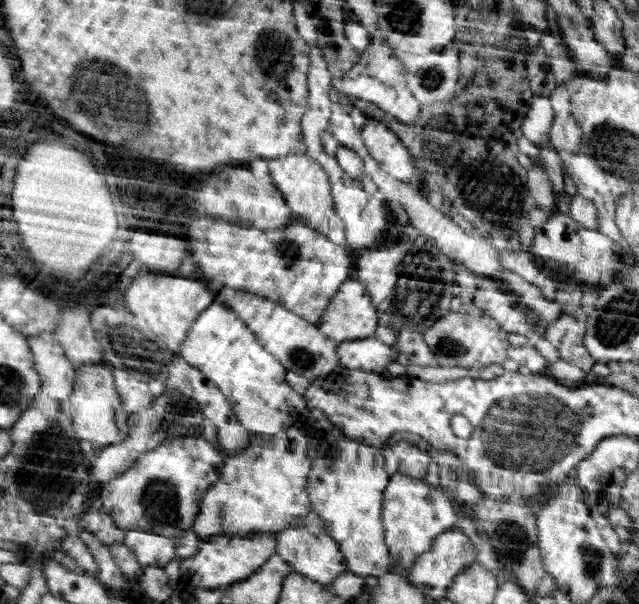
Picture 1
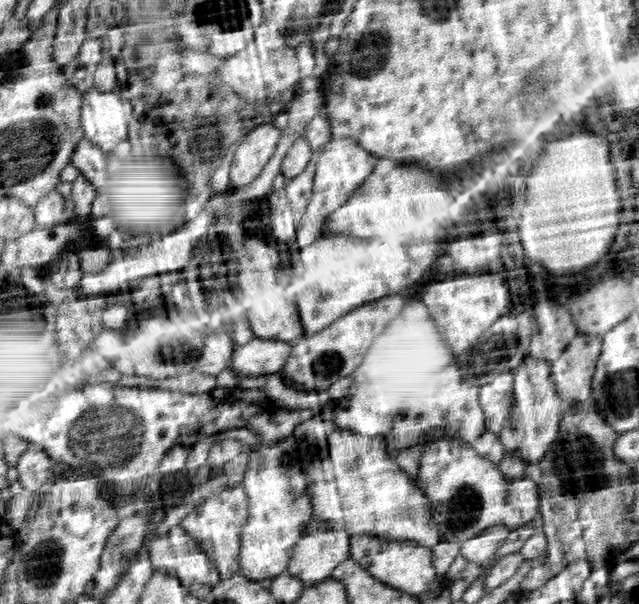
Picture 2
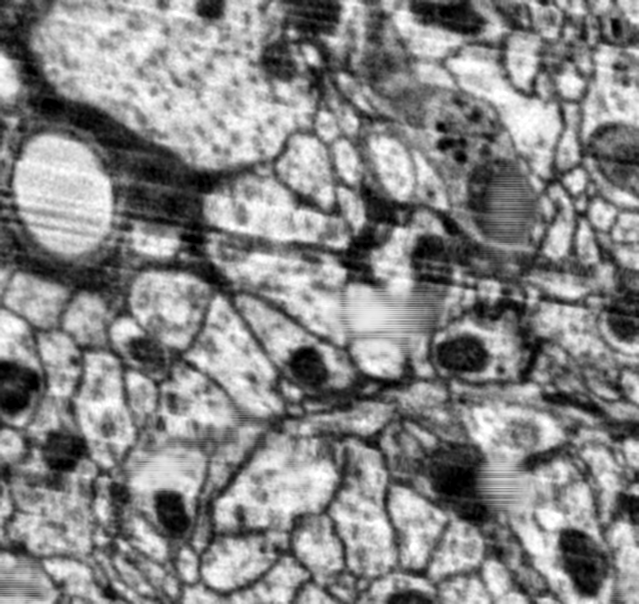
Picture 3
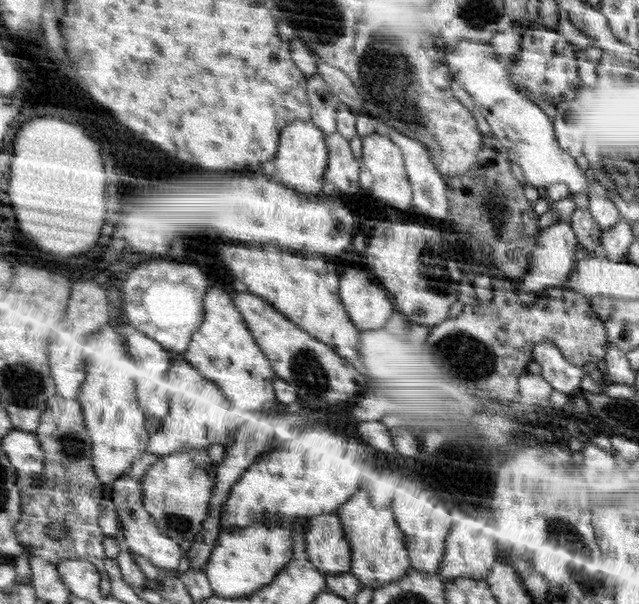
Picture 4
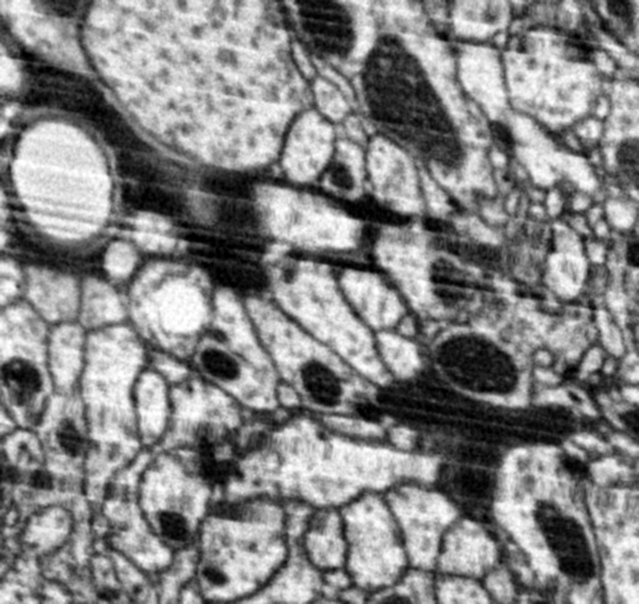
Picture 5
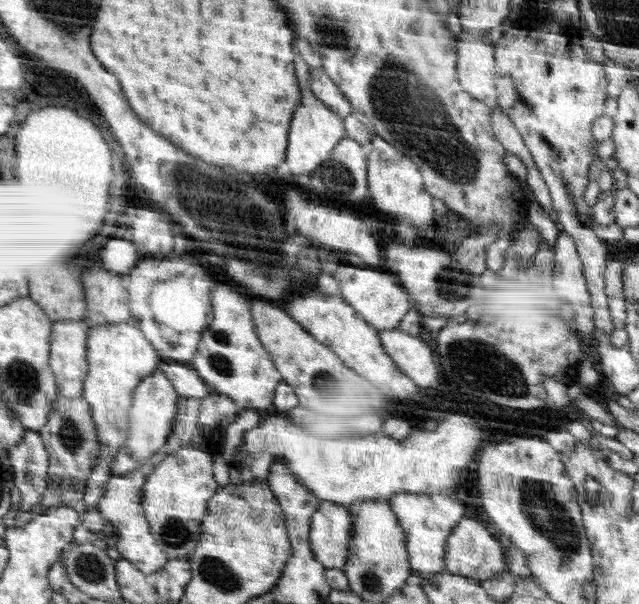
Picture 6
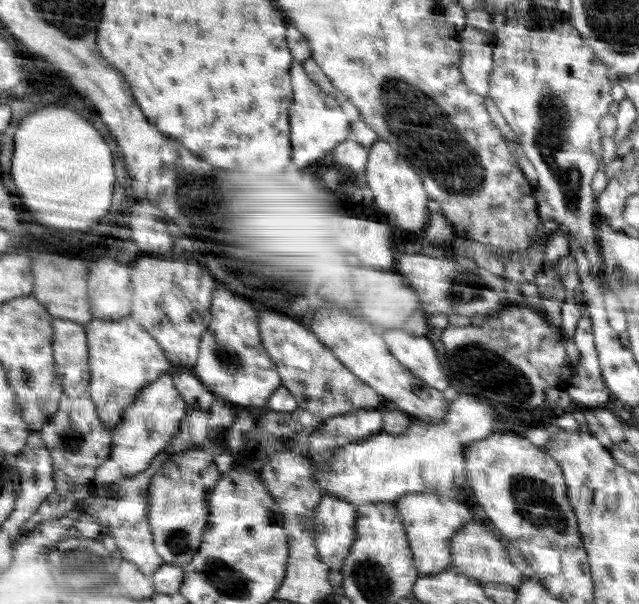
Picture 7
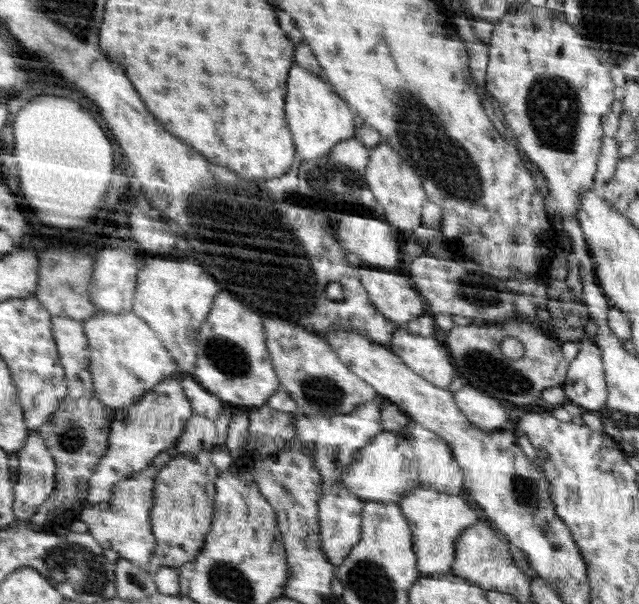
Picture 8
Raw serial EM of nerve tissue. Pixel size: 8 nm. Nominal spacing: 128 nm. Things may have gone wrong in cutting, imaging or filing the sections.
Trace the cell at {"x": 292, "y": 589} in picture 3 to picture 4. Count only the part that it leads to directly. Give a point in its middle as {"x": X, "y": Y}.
{"x": 296, "y": 587}

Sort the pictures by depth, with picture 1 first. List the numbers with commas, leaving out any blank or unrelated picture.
1, 2, 3, 4, 5, 6, 7, 8

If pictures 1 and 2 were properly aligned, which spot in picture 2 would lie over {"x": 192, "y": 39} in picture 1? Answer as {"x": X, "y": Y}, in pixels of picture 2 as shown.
{"x": 452, "y": 36}

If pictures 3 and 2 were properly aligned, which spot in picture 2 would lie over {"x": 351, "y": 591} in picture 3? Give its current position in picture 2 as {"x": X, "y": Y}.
{"x": 281, "y": 594}

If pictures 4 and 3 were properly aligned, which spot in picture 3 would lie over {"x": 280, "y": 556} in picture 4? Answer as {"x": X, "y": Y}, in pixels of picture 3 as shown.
{"x": 275, "y": 554}

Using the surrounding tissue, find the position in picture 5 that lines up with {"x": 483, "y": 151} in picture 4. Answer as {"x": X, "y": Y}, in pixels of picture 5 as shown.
{"x": 488, "y": 153}

